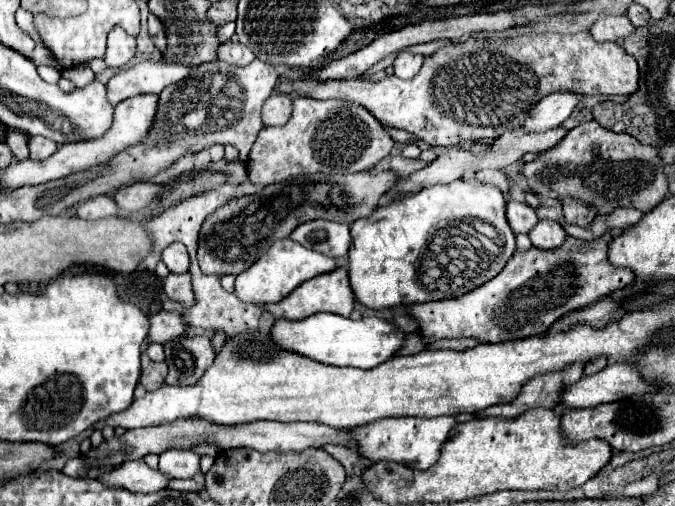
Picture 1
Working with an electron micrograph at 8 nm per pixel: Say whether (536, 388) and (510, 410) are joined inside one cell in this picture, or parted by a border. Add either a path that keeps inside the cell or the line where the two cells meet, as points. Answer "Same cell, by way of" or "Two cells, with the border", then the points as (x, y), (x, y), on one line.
Same cell, by way of (529, 397)

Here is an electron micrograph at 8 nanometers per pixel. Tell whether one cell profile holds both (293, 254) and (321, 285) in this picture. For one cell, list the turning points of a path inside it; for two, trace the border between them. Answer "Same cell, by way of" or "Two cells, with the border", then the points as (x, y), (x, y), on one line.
Two cells, with the border (262, 306), (280, 302), (280, 300), (289, 296), (298, 288), (300, 284), (306, 282), (306, 280), (326, 272), (333, 272), (345, 263)

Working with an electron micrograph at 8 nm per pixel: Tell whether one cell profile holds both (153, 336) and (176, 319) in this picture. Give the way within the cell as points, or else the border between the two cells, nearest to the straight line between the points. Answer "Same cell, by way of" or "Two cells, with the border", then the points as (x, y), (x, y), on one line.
Same cell, by way of (168, 332)

